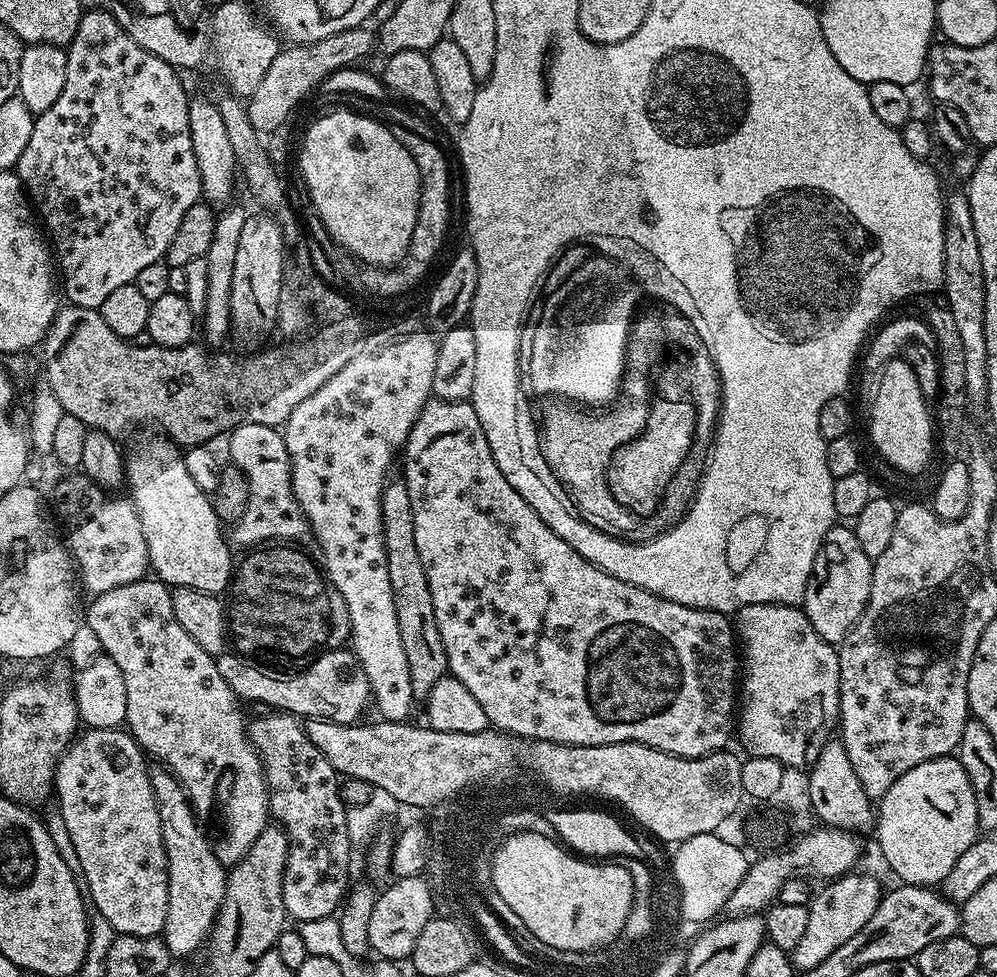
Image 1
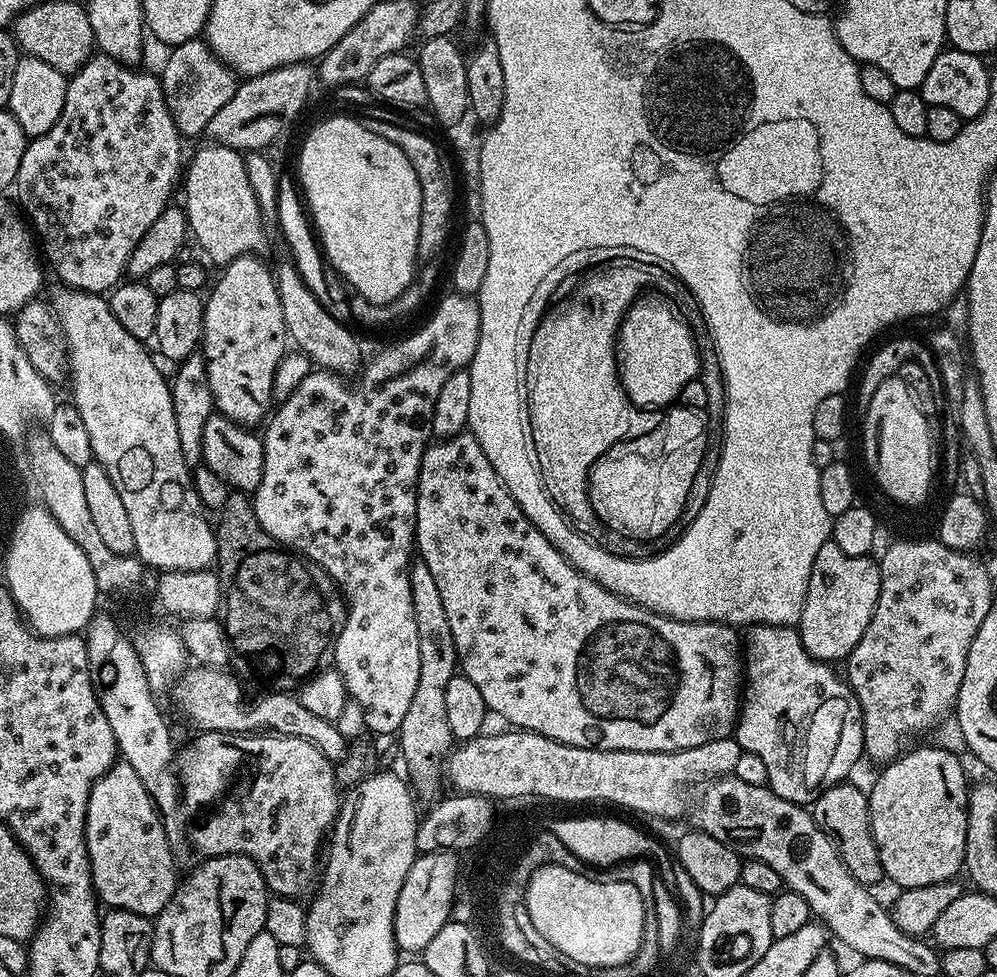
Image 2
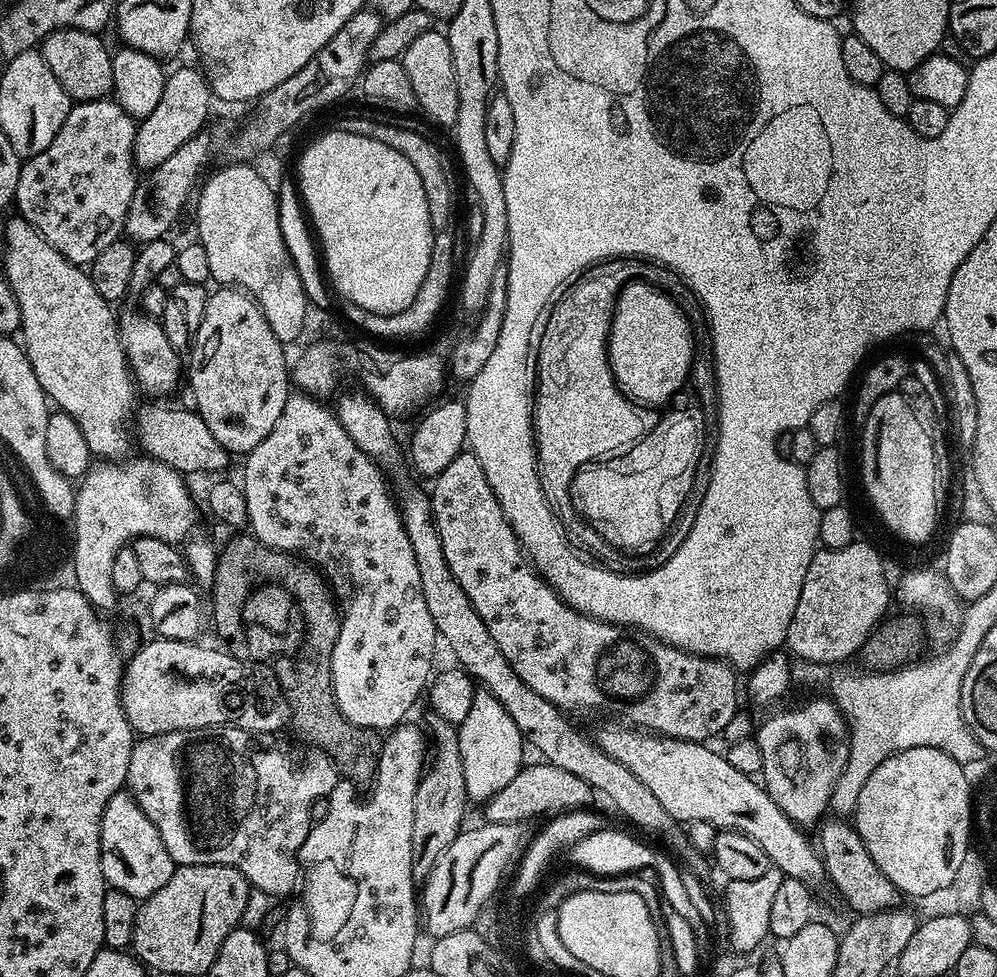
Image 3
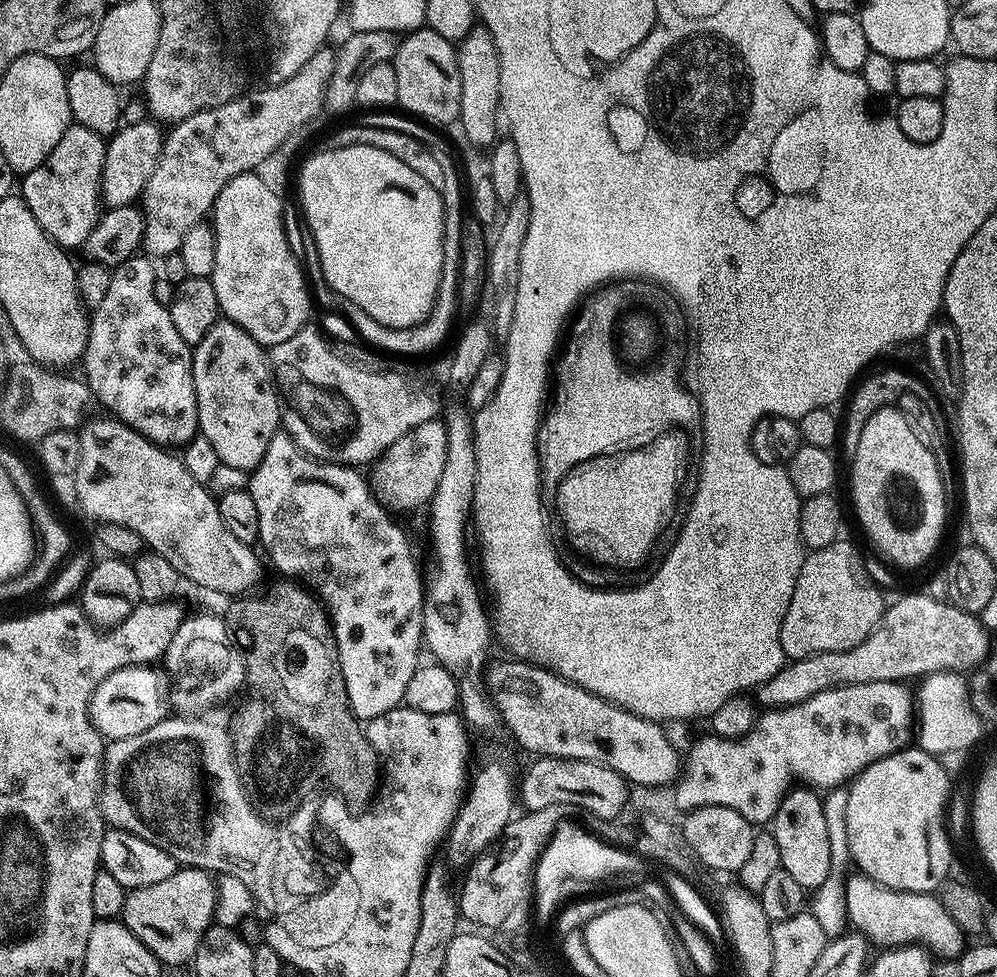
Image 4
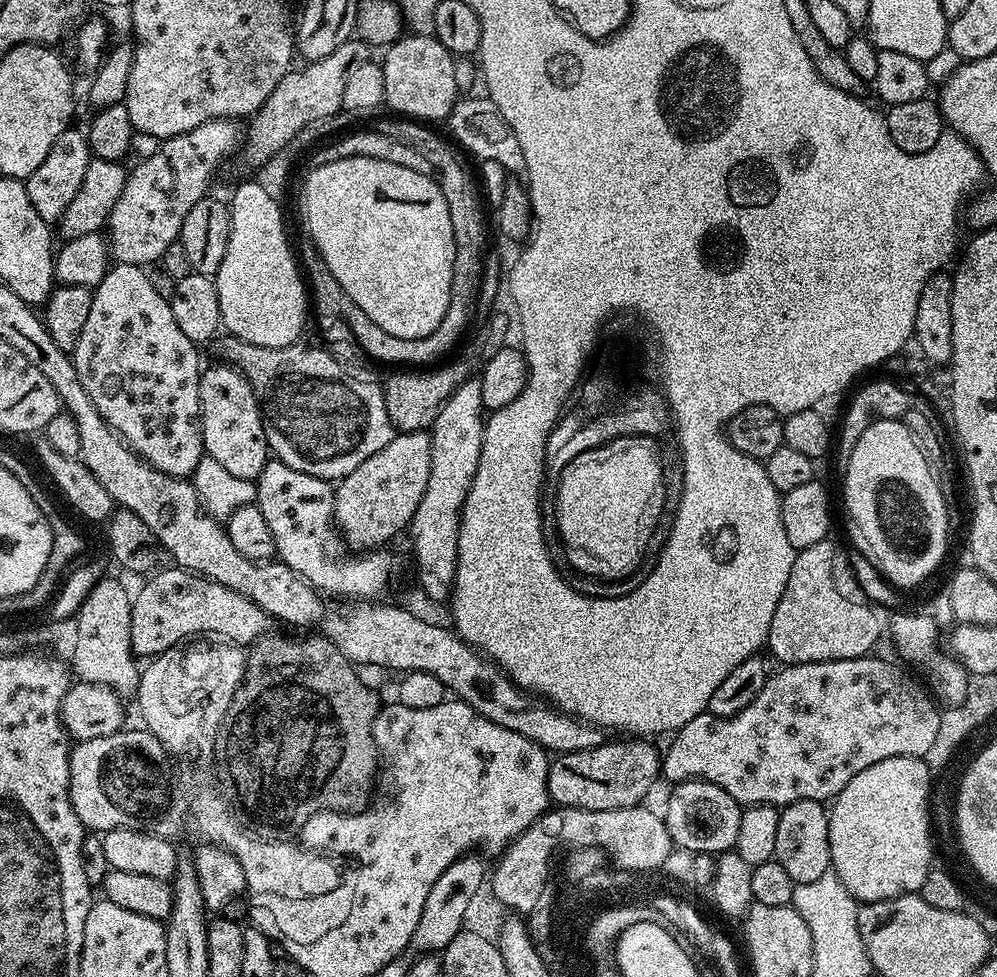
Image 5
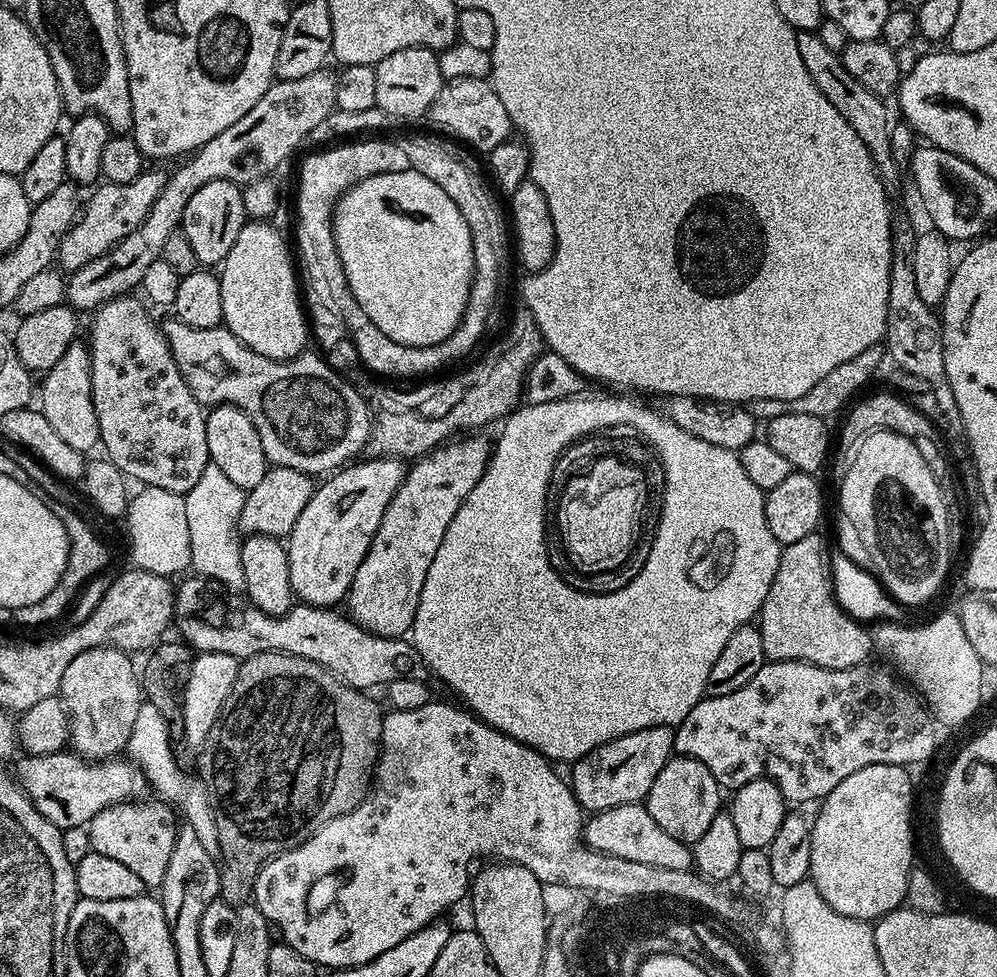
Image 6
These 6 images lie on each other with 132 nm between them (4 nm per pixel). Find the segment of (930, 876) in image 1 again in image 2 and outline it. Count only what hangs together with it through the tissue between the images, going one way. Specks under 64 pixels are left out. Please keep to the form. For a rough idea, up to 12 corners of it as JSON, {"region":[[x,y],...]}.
{"region":[[915,748],[867,793],[885,877],[901,889],[963,869],[961,757]]}

